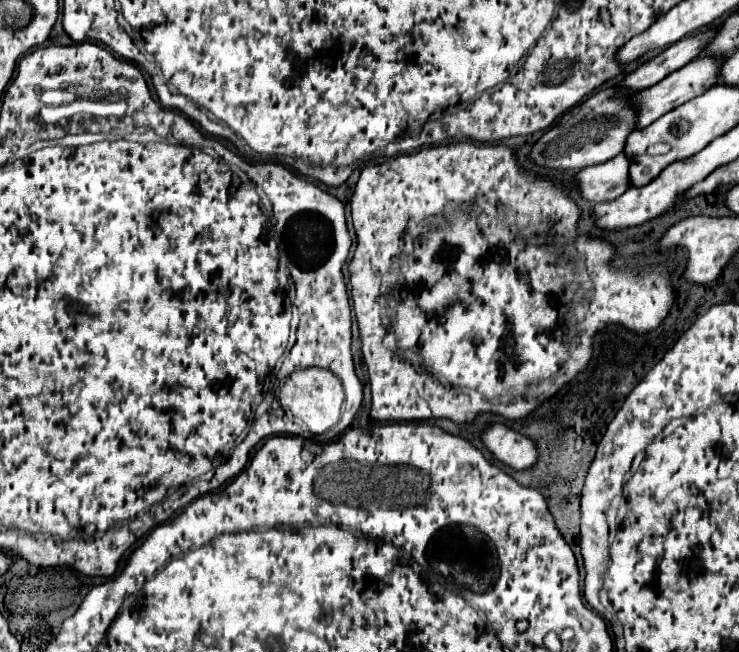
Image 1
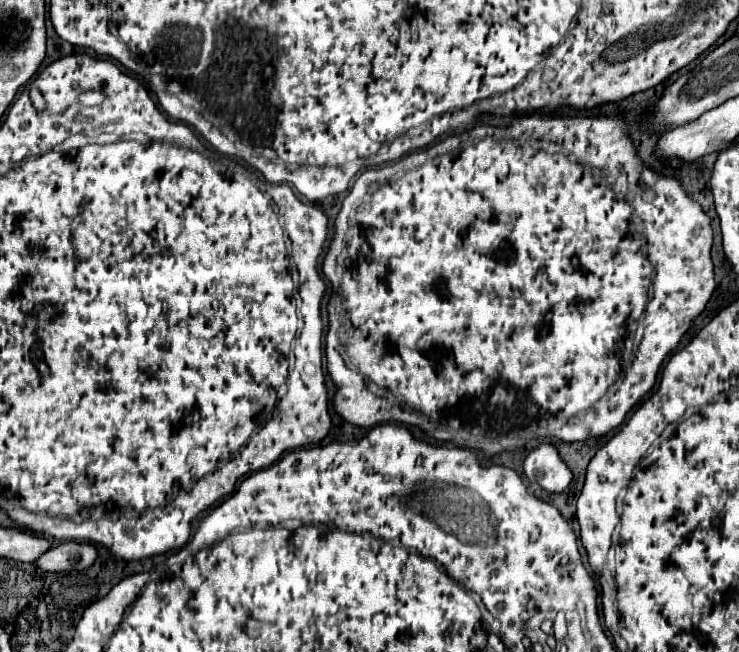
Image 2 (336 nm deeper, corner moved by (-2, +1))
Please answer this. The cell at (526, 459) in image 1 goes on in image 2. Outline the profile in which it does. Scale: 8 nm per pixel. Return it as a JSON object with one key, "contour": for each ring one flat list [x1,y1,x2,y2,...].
{"contour":[[542,443,540,447,532,449,524,461,524,473,530,481,536,481,548,493,564,493,574,475,560,459,554,445]]}

